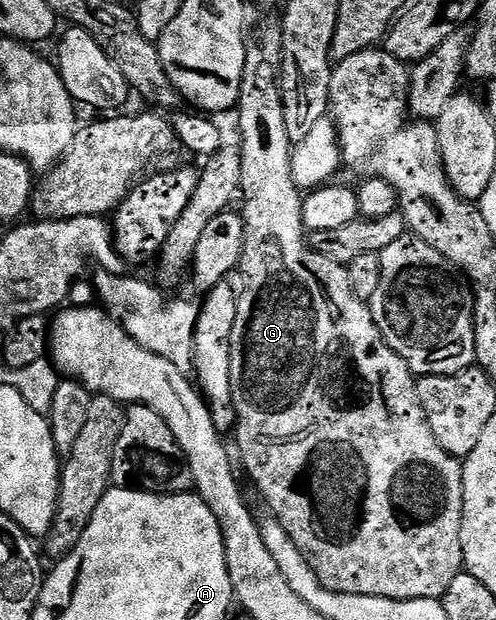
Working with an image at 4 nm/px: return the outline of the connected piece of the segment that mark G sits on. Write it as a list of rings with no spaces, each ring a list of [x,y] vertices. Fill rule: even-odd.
[[[278,18],[267,19],[260,27],[252,26],[247,41],[245,73],[241,77],[239,90],[239,135],[243,144],[238,144],[241,155],[241,199],[244,199],[241,214],[245,241],[239,258],[237,276],[239,275],[237,298],[237,321],[233,321],[231,338],[231,360],[229,373],[233,381],[233,405],[235,406],[235,425],[233,436],[239,446],[237,459],[247,470],[249,478],[255,482],[257,490],[267,502],[266,509],[281,523],[285,533],[296,543],[304,560],[309,563],[313,573],[331,591],[357,593],[373,597],[390,599],[437,599],[449,589],[453,577],[464,570],[463,550],[461,549],[461,517],[463,516],[463,464],[454,459],[441,445],[427,424],[425,413],[419,404],[415,392],[416,376],[412,375],[409,365],[385,341],[371,316],[370,306],[353,293],[349,285],[349,273],[346,266],[337,261],[329,261],[321,253],[313,251],[307,244],[308,232],[303,226],[304,192],[296,187],[291,173],[291,153],[293,150],[292,128],[285,121],[283,108],[283,29]]]

